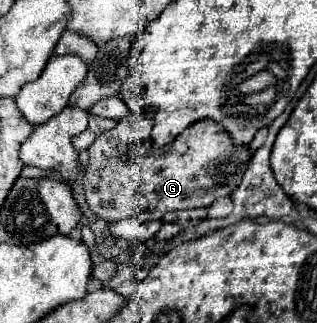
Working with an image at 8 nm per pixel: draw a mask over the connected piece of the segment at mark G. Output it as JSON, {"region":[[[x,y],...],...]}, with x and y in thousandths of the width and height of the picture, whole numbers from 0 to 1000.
{"region":[[[404,344],[397,362],[372,368],[372,387],[360,399],[328,406],[284,449],[278,461],[284,498],[259,548],[259,579],[265,579],[284,647],[309,672],[334,684],[372,684],[372,678],[397,678],[423,666],[473,666],[479,678],[511,678],[530,653],[662,641],[681,616],[719,610],[757,573],[789,511],[789,486],[795,486],[789,449],[744,449],[732,418],[675,368],[631,368],[606,381],[562,418],[562,430],[498,461],[479,455],[473,406],[479,406],[473,362],[423,356],[416,344]]]}

